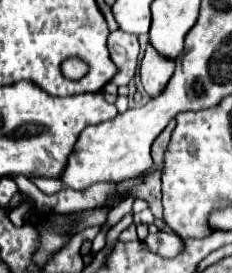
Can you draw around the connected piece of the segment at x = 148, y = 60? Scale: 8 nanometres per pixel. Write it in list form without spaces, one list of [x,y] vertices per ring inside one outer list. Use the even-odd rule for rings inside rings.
[[[147,47],[145,57],[141,61],[141,83],[149,97],[161,95],[161,91],[165,89],[173,75],[173,69],[175,69],[173,61],[159,59],[157,51],[153,51],[153,47]]]

